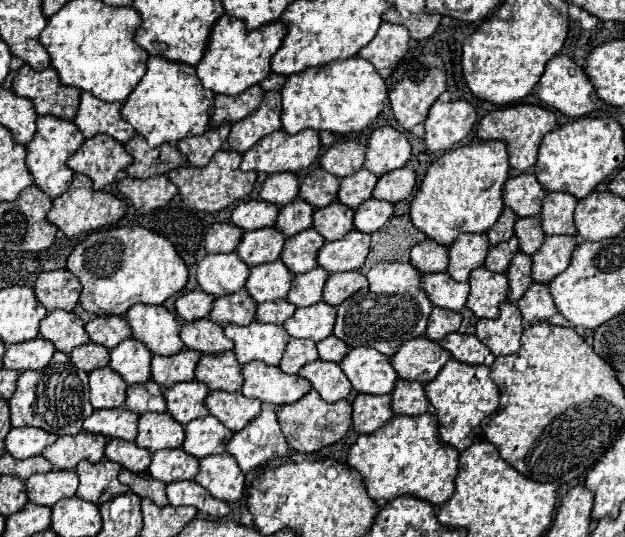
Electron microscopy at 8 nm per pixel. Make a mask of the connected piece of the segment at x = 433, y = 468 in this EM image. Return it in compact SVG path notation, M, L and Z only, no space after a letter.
M423 413L419 417L409 417L409 415L393 415L377 433L369 435L359 435L357 441L351 445L349 455L347 455L347 465L351 465L355 471L361 473L363 483L367 485L367 493L373 501L385 499L391 501L401 495L411 495L423 501L429 501L431 505L443 505L455 491L455 475L457 475L457 463L459 463L459 453L437 441L437 417L431 413Z

